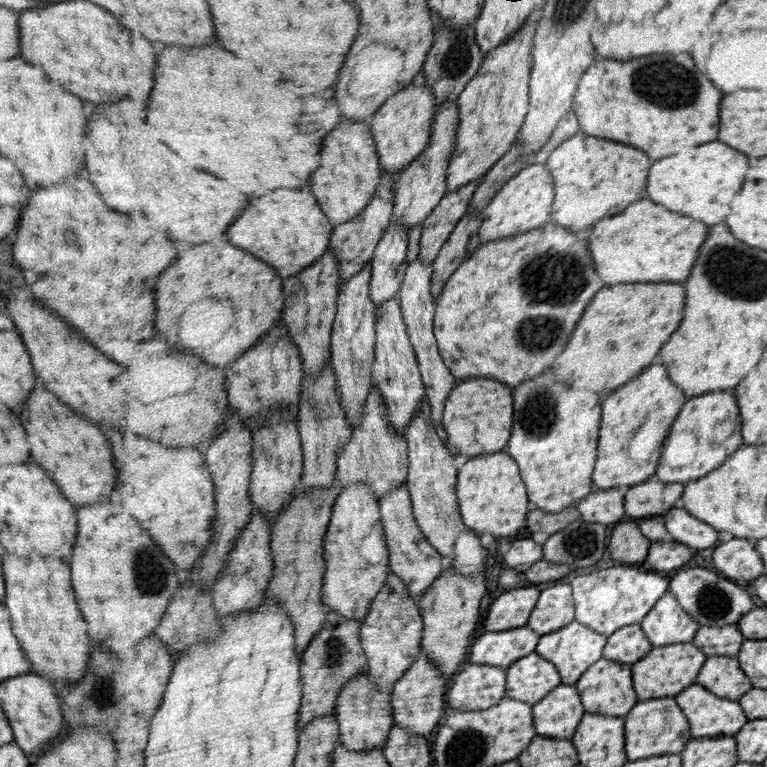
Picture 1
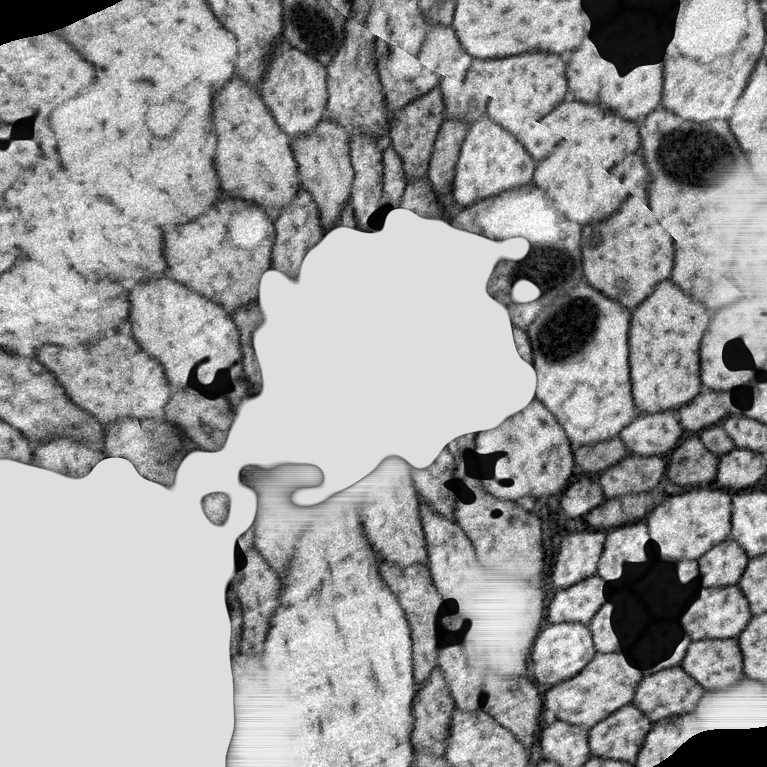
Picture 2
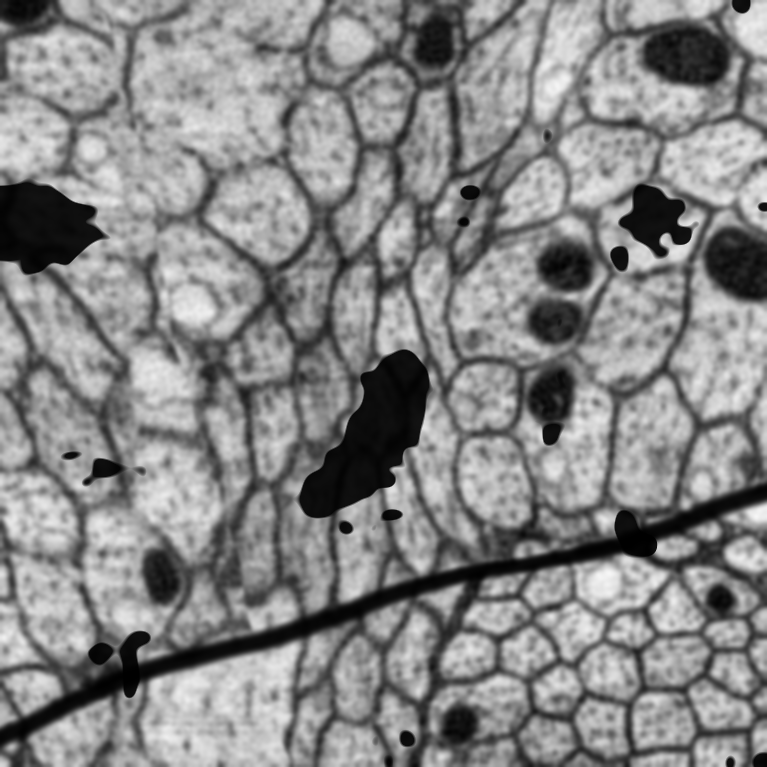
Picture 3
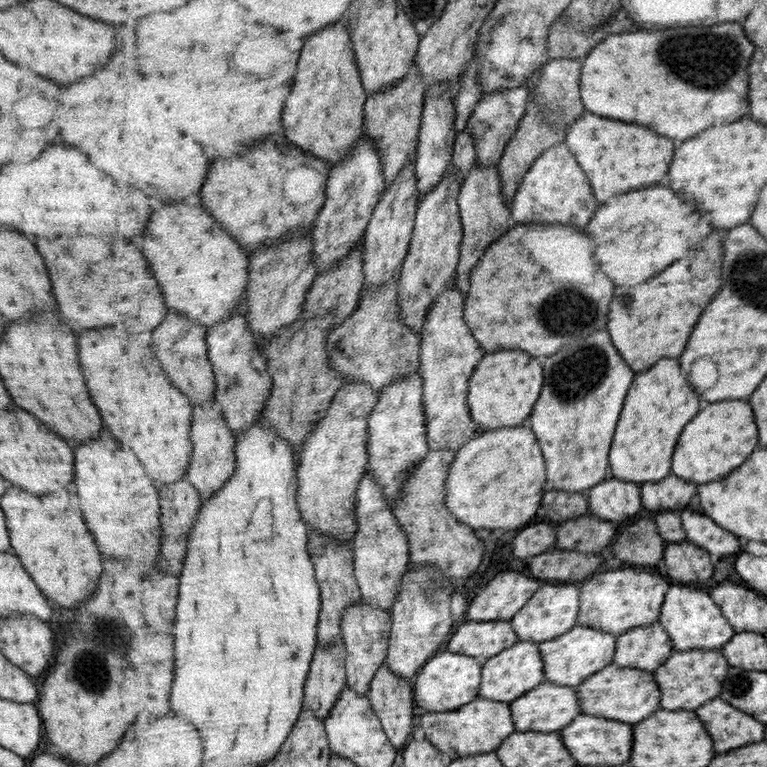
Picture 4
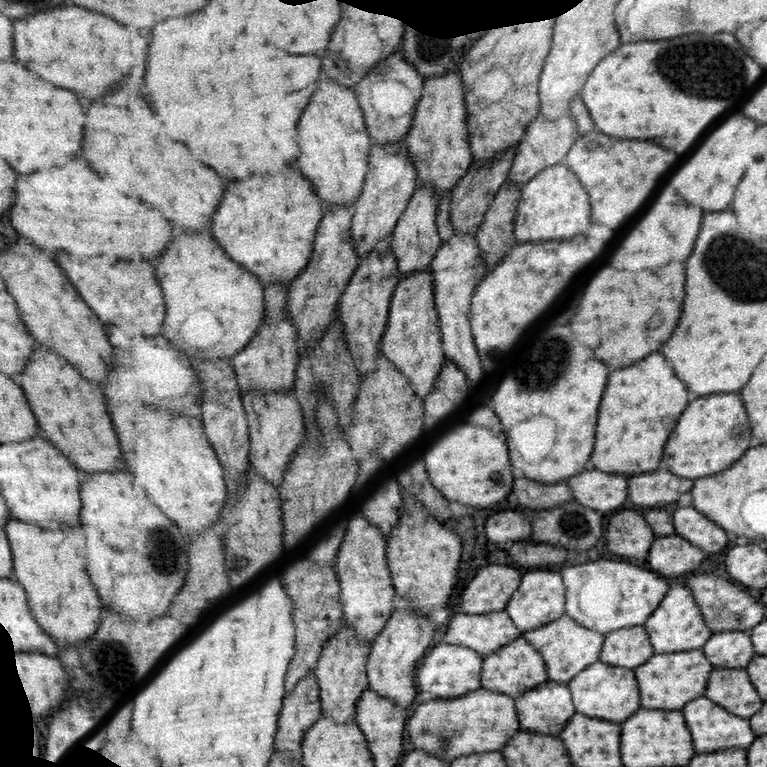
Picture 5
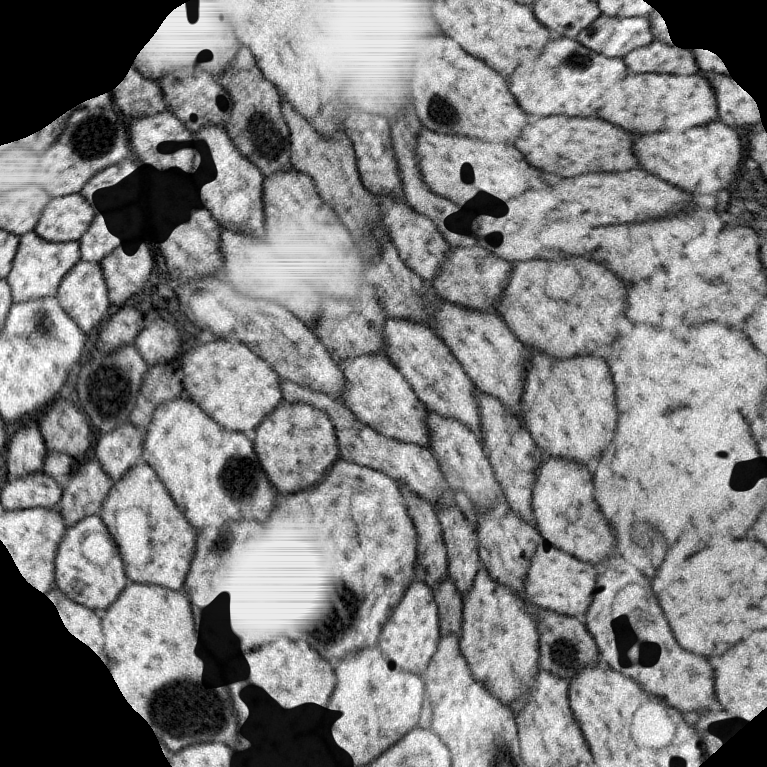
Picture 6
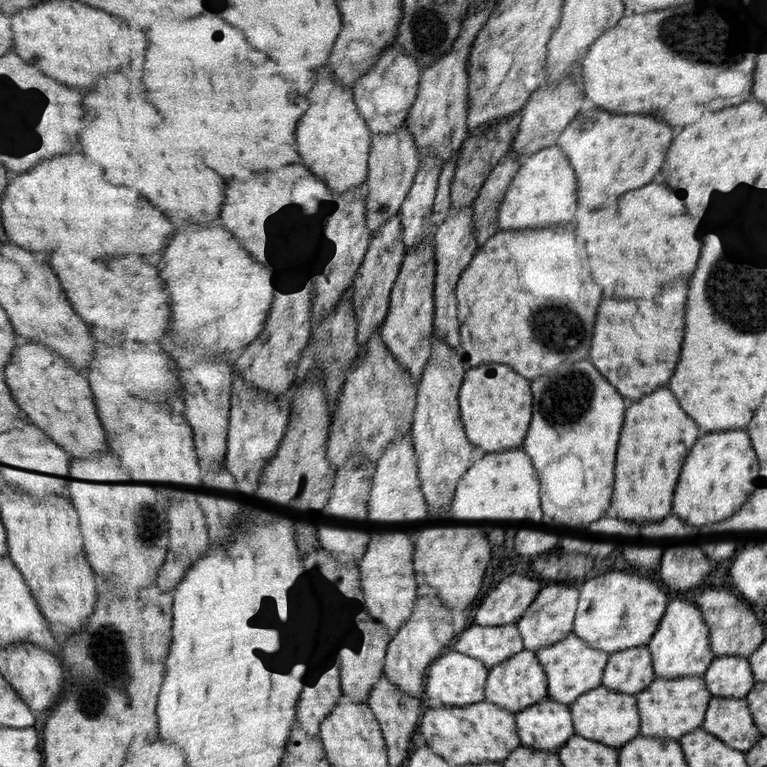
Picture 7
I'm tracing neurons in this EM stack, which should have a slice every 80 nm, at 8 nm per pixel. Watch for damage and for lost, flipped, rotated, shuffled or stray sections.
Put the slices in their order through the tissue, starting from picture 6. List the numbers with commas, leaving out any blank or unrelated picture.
6, 1, 3, 5, 7, 2, 4

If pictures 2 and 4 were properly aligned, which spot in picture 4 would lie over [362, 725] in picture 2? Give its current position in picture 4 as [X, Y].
[261, 682]

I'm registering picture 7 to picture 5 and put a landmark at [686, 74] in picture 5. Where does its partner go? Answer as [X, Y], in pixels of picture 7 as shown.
[688, 41]

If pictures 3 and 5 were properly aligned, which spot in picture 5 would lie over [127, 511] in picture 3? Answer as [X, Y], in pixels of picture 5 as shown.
[129, 490]

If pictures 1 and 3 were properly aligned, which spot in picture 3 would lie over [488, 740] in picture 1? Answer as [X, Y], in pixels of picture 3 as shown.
[482, 717]

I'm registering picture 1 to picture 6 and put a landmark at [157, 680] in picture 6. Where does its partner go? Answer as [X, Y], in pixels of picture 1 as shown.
[744, 306]

